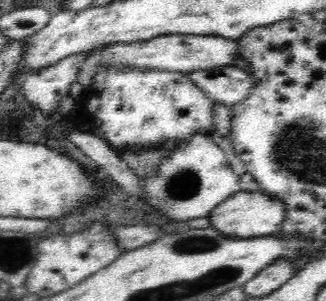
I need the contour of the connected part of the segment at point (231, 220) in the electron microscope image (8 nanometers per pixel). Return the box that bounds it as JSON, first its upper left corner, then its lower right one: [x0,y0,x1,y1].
[209,190,286,238]

